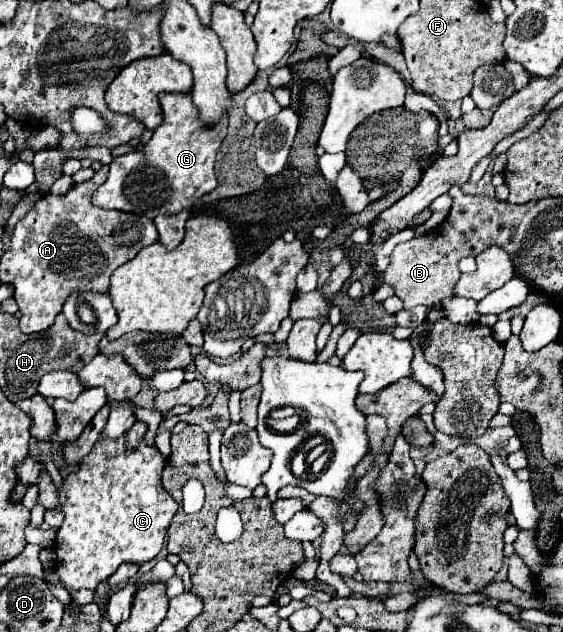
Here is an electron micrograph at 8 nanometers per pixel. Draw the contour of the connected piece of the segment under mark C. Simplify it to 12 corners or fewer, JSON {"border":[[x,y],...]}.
{"border":[[102,437],[40,503],[64,513],[56,571],[96,589],[146,563],[180,507],[166,457]]}

